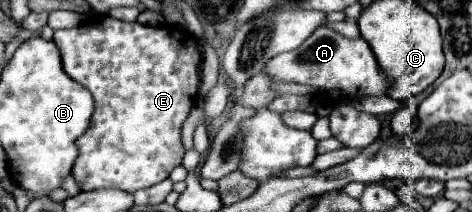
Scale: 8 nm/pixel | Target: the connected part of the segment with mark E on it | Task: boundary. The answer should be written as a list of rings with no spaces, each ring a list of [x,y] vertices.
[[[112,16],[80,24],[70,30],[56,30],[54,44],[62,54],[64,72],[80,82],[94,96],[94,114],[88,130],[78,138],[78,158],[72,164],[72,176],[80,190],[116,188],[136,192],[150,188],[170,176],[182,164],[182,124],[196,102],[200,86],[200,44],[194,34],[174,26],[144,26],[140,22],[124,22]]]

